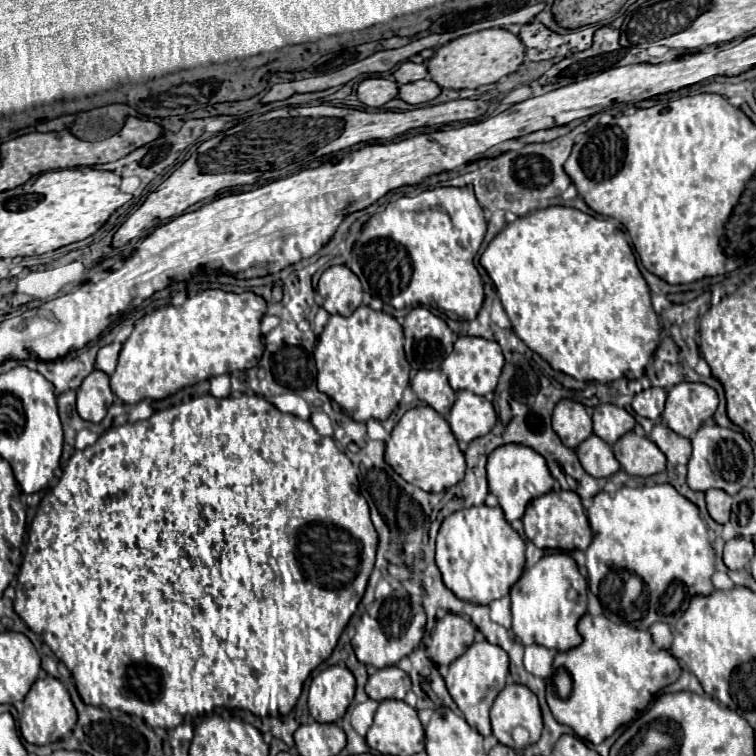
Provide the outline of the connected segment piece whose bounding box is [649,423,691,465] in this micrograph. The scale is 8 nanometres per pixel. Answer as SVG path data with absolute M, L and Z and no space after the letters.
M655 423L649 439L665 453L667 461L673 465L687 465L691 457L691 441L685 437L679 437L669 427Z

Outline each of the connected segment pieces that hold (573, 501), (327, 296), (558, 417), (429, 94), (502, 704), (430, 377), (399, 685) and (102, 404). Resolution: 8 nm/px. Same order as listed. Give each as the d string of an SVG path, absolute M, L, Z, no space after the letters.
M549 491L549 493L533 499L527 505L523 525L525 525L527 539L533 545L537 545L539 549L549 549L549 551L581 549L581 551L585 551L593 539L581 499L573 491Z
M335 265L323 271L317 295L327 313L347 317L361 305L361 281L345 265Z
M563 399L555 405L555 411L553 411L553 431L559 435L565 447L577 449L581 441L593 435L591 417L587 415L581 403Z
M421 79L415 83L399 85L399 99L403 99L409 105L421 105L433 101L441 93L441 87L433 83L431 79Z
M507 685L491 707L491 727L501 745L515 747L511 737L515 727L525 727L529 731L529 743L537 743L543 731L537 697L525 685Z
M425 371L417 373L411 381L411 389L417 393L421 401L425 401L429 407L433 407L439 415L445 419L449 417L449 411L455 401L455 391L449 387L447 377L441 371Z
M397 667L377 669L377 673L373 673L365 685L367 695L375 701L405 699L409 689L411 689L409 675Z
M99 369L85 377L81 387L77 389L77 413L85 421L101 423L113 401L115 395L109 389L109 377Z

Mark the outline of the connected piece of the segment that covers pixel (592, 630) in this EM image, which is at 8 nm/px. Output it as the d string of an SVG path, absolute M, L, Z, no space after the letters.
M587 613L587 615L583 615L579 619L577 629L583 637L583 643L579 647L569 649L569 651L557 653L555 663L553 663L555 673L559 669L565 669L569 673L569 677L573 675L571 693L569 693L567 699L561 699L559 693L557 693L557 685L555 685L557 675L551 675L551 679L547 681L547 703L549 703L551 713L557 721L571 727L581 739L585 739L593 745L599 745L601 741L611 737L621 725L633 721L646 711L645 707L653 702L653 697L659 691L679 679L681 667L669 651L649 651L651 649L651 635L647 631L631 629L625 623L613 623L613 620L604 614L593 616Z

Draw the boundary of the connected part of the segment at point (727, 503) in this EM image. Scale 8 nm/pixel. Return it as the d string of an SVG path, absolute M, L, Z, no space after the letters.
M709 489L705 493L705 497L707 497L707 511L709 511L711 519L721 525L727 523L729 515L731 515L731 503L733 503L731 495L727 495L721 489Z

